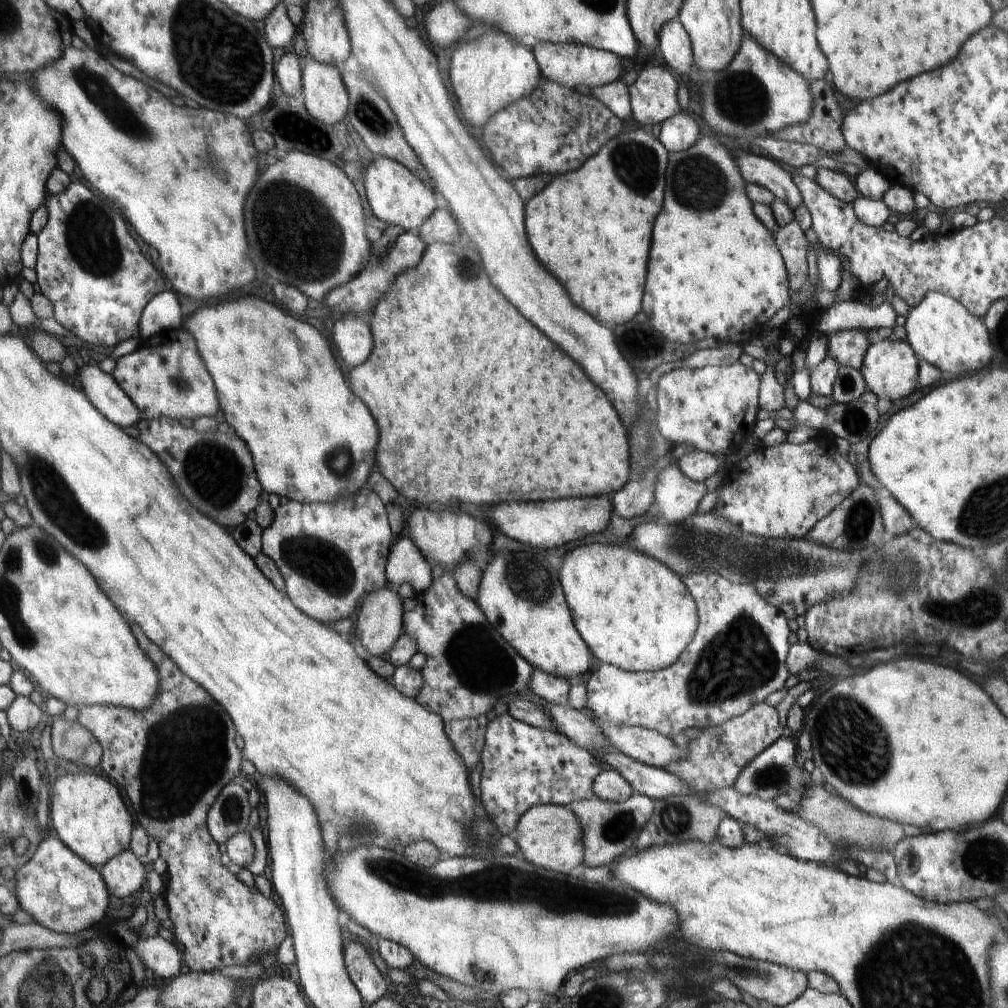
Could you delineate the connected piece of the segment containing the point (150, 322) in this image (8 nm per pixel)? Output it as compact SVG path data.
M172 292L159 294L146 306L142 320L142 340L156 336L158 330L164 328L180 328L182 326L182 312L178 300Z

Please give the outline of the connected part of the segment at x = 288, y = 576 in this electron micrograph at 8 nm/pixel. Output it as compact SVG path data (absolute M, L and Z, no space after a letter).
M363 486L353 495L338 501L321 500L304 504L292 499L273 510L274 520L261 534L261 552L274 561L283 576L285 593L290 594L292 602L296 602L304 614L310 614L312 618L324 622L324 625L331 626L342 618L348 618L364 594L384 587L387 575L384 574L384 566L387 566L394 532L387 518L386 504L382 502L383 499L375 491L369 486Z

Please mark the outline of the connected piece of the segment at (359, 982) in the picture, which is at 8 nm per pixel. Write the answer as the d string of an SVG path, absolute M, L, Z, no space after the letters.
M351 940L344 949L344 958L351 981L355 983L368 1006L374 1005L376 1000L380 1000L386 994L388 988L370 954L362 944Z

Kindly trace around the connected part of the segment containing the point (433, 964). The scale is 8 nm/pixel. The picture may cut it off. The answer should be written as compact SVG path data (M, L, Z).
M364 842L356 843L350 850L340 851L338 849L334 858L325 864L324 874L327 875L327 889L336 898L337 905L344 912L345 920L352 919L358 926L368 928L372 935L407 947L415 955L416 960L418 959L421 964L432 970L432 972L438 972L438 974L448 976L453 981L458 981L467 987L492 995L498 995L502 990L510 990L510 988L516 987L523 991L540 990L540 992L545 992L546 995L554 994L560 984L566 980L566 976L574 970L578 971L578 968L582 968L582 966L587 968L588 964L598 964L598 960L607 959L608 956L614 957L616 955L654 951L661 941L673 935L676 938L682 938L678 935L678 922L680 922L678 913L672 910L670 905L664 906L664 903L660 904L654 899L640 894L638 890L632 890L627 882L619 881L616 878L610 879L604 884L588 882L580 878L579 875L573 876L538 867L520 854L506 856L506 854L495 852L486 857L449 857L446 860L439 860L431 867L423 867L413 863L400 850L383 849L370 842Z

